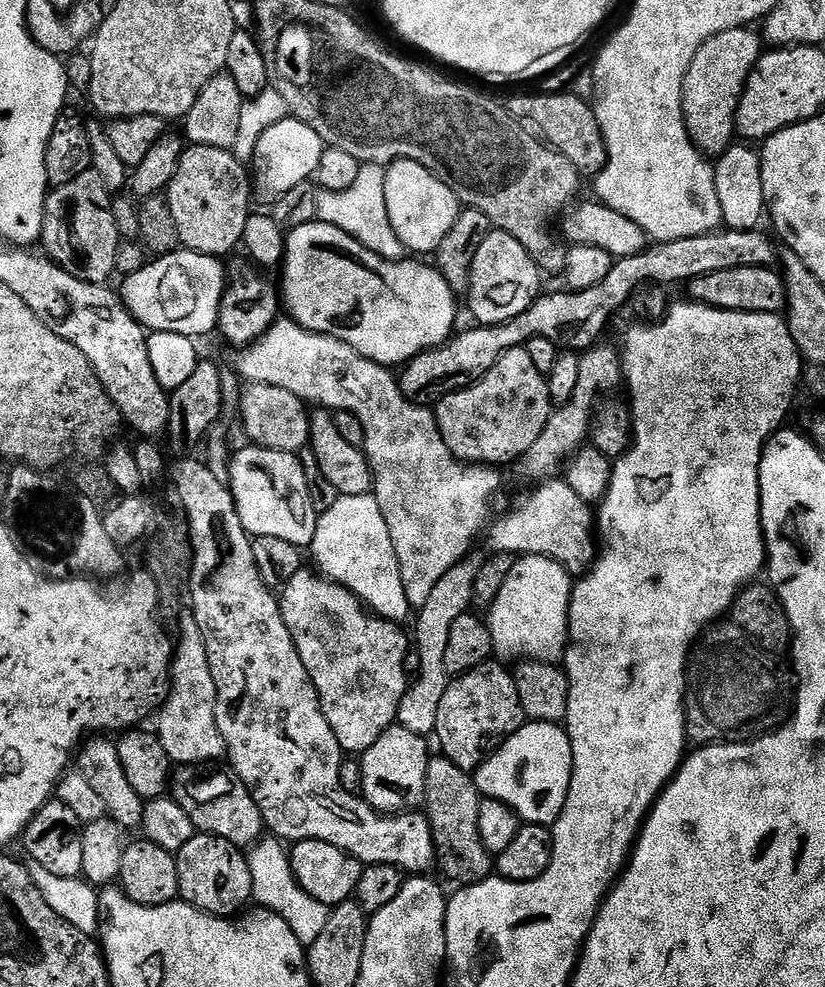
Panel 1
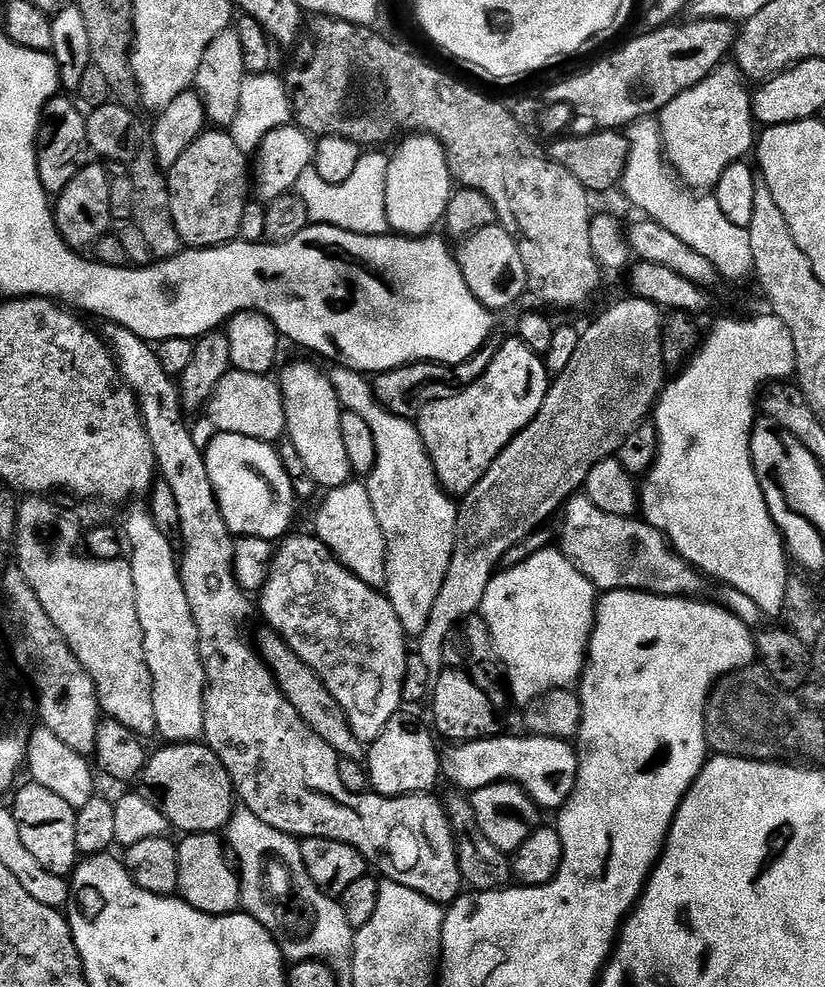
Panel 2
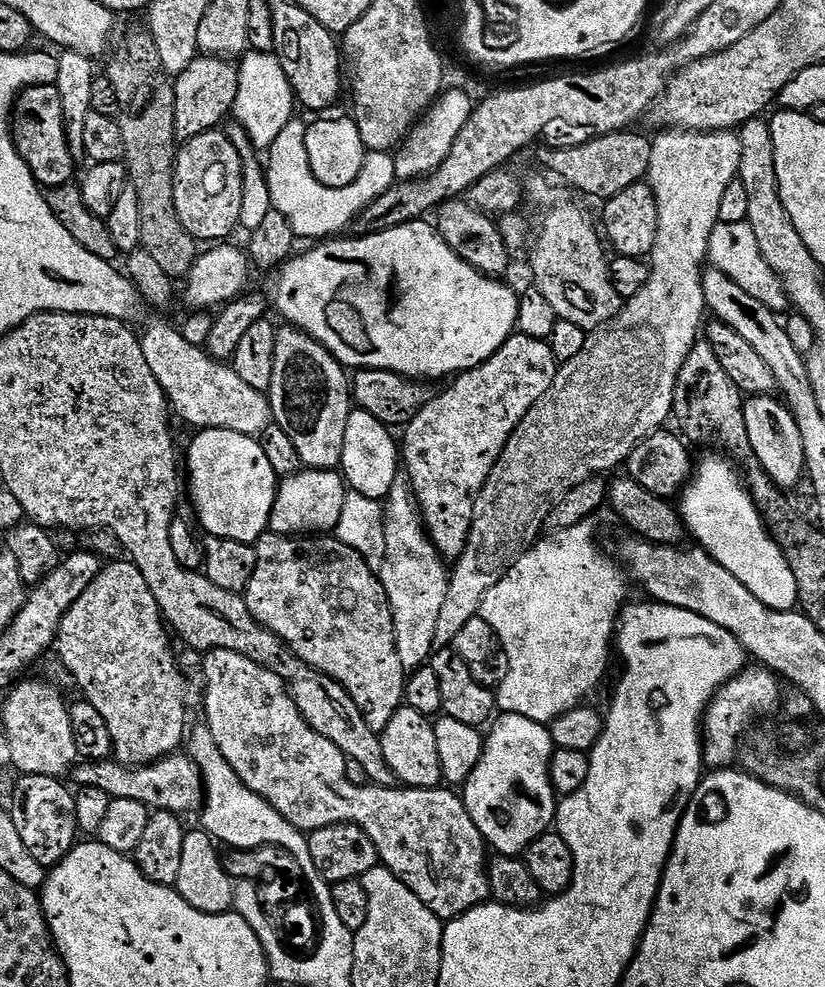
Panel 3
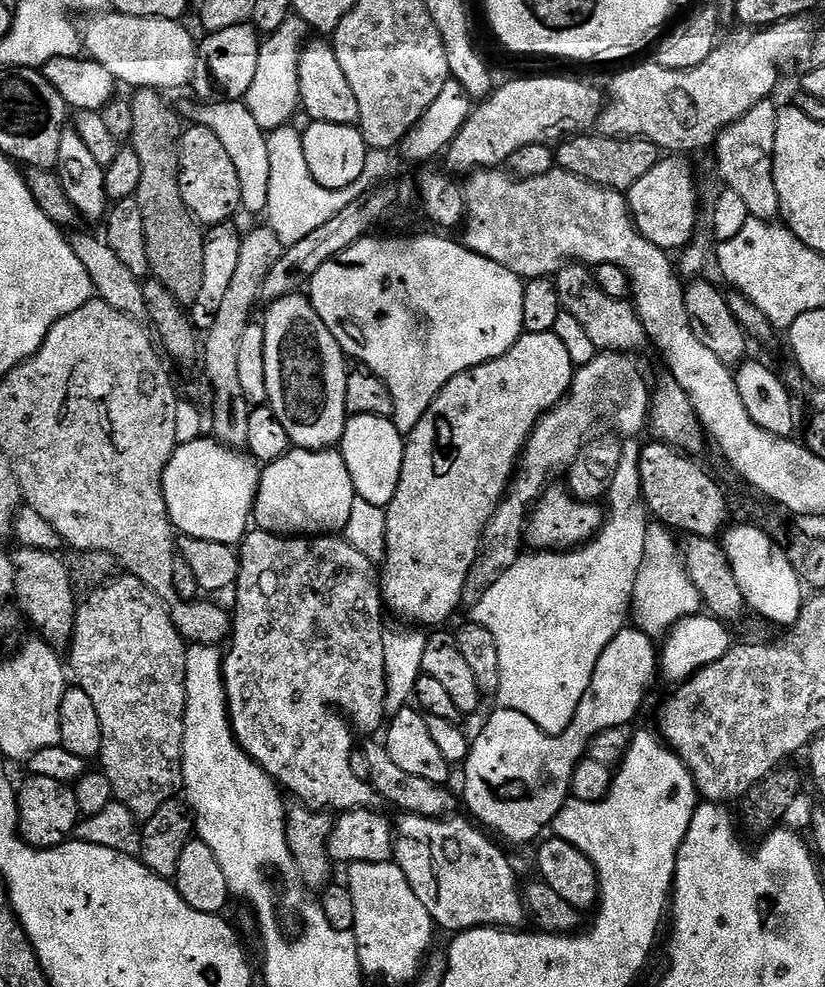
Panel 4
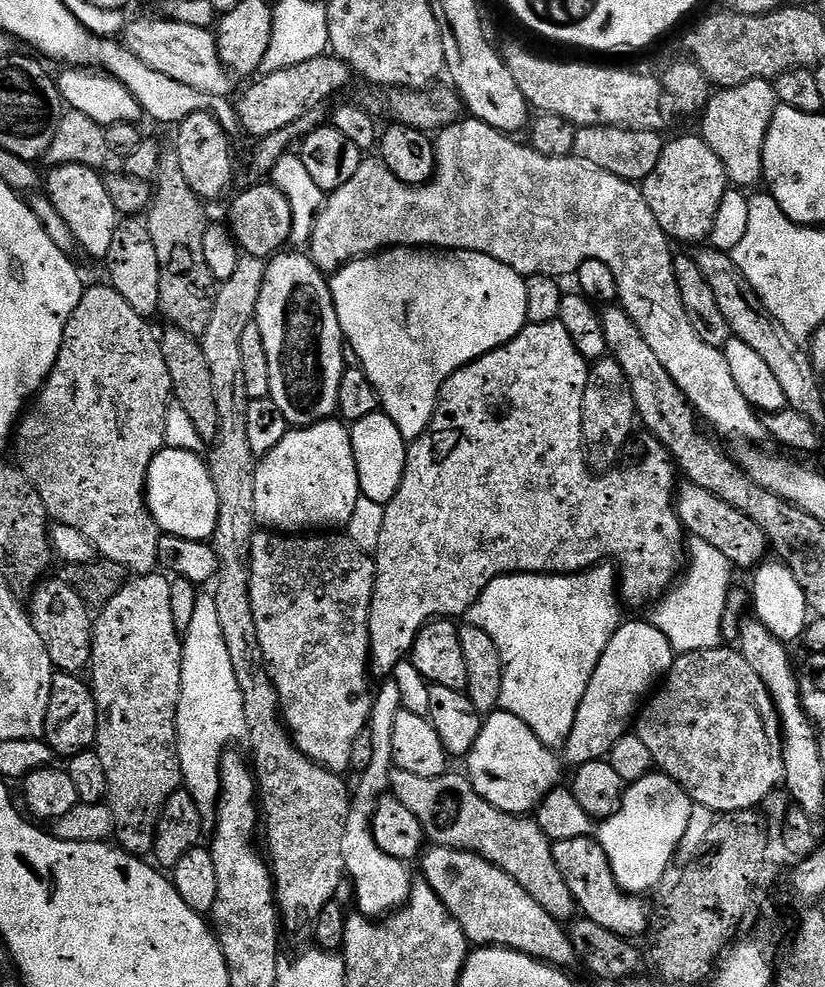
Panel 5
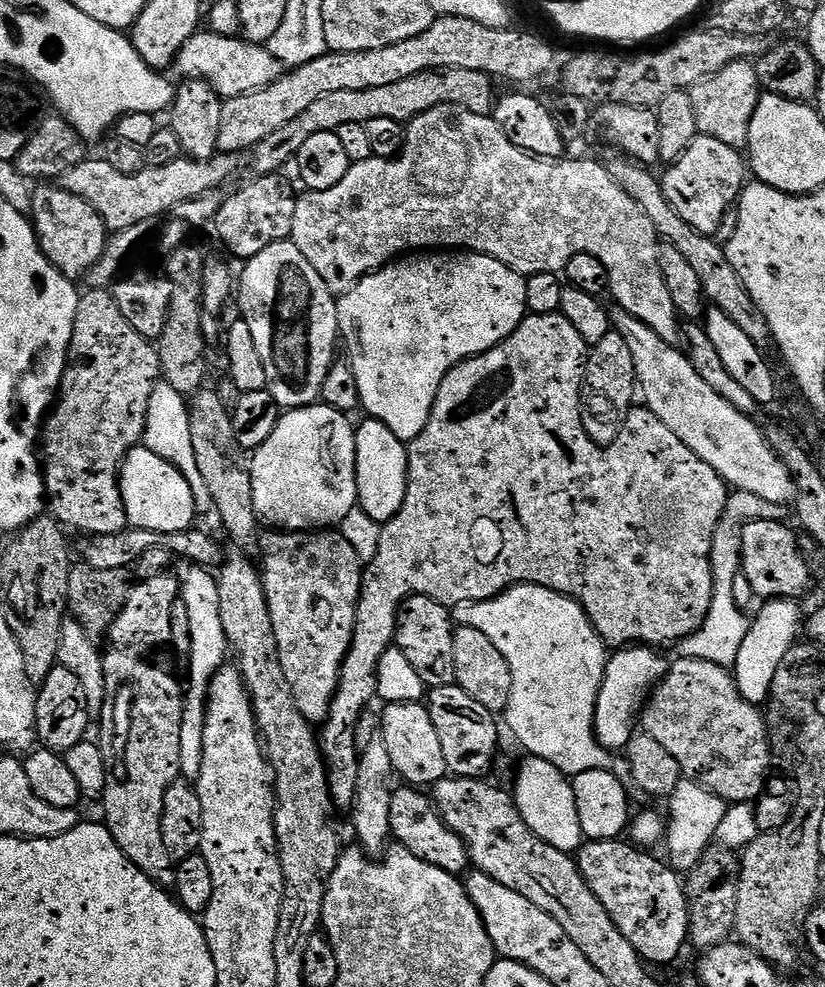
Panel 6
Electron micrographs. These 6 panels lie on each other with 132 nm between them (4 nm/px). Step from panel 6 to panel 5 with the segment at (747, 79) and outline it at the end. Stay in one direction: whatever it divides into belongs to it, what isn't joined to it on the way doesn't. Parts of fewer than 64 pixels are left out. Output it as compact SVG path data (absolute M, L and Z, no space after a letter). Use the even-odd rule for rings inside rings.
M751 80L750 82L742 82L742 86L713 91L708 98L707 104L702 109L704 121L701 122L700 128L698 128L699 135L703 136L704 141L710 146L710 150L714 150L714 154L722 162L729 181L737 189L748 190L751 184L757 183L759 185L761 183L764 175L762 150L766 140L766 130L772 121L772 115L776 112L777 107L778 101L773 81Z

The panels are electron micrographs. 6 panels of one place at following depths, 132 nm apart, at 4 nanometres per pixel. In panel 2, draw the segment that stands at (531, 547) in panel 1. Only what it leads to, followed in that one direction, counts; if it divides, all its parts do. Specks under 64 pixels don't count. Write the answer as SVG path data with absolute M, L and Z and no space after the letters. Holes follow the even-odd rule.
M577 494L564 505L562 509L562 517L564 521L560 524L560 536L558 532L558 548L563 552L569 560L572 561L573 566L585 576L591 584L595 586L601 593L617 592L618 590L630 590L631 592L653 592L656 596L682 596L685 598L696 598L701 595L700 591L704 588L706 577L704 573L699 572L693 564L687 564L682 557L672 549L672 545L668 543L668 537L660 532L654 526L650 526L648 521L643 518L633 518L630 516L619 516L618 514L606 514L602 510L598 510L598 506L594 506L594 502L590 502L588 497L583 494Z

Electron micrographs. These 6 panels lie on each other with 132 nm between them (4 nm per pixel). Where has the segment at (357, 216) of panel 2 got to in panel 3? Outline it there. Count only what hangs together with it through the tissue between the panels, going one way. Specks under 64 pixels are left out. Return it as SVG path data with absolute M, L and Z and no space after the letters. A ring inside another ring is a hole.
M293 118L286 126L282 127L278 138L266 149L266 175L270 186L270 198L274 211L282 214L286 222L294 230L297 238L304 236L308 242L316 242L321 238L332 238L340 232L355 217L356 213L374 198L380 198L397 183L396 157L391 151L371 152L364 158L362 174L350 182L350 186L331 188L322 186L318 178L310 170L310 162L306 158L306 134L308 124Z

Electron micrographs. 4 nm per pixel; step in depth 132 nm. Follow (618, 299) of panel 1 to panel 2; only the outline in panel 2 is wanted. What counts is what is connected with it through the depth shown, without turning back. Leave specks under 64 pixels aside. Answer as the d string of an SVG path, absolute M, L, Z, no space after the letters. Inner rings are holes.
M489 342L460 364L425 362L423 364L407 364L394 370L377 372L372 380L372 389L378 402L382 406L386 406L386 410L399 416L416 418L419 417L423 408L430 406L430 402L450 398L450 394L458 394L462 390L466 390L466 386L478 382L478 378L482 378L482 374L486 374L496 349L497 345Z

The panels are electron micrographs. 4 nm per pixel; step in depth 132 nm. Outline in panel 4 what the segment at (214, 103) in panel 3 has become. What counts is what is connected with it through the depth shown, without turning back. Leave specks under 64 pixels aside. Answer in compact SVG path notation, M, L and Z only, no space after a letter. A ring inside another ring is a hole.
M251 23L230 26L230 30L218 30L207 33L198 44L198 60L194 73L194 89L201 101L208 102L217 95L225 100L244 100L250 90L250 82L257 73L259 48L262 41L261 33Z

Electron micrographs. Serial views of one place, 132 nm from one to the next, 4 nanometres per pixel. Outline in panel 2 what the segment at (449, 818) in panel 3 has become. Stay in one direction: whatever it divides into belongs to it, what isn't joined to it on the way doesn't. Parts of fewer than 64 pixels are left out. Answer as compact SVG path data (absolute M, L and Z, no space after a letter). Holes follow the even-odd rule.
M109 323L105 328L108 329L103 329L103 339L115 359L116 367L120 369L120 376L140 405L140 417L154 446L159 475L168 483L170 490L174 490L174 499L178 501L178 539L184 543L184 552L182 548L178 560L180 577L190 602L190 610L194 614L194 622L198 626L200 657L204 659L204 683L207 685L204 690L203 739L214 750L214 754L218 754L222 766L226 766L243 807L258 814L258 818L274 826L274 830L286 832L289 836L321 836L327 840L346 842L354 846L354 850L358 850L358 854L362 854L373 869L377 868L375 871L383 879L410 886L410 890L418 890L418 894L430 898L435 904L451 905L461 895L462 881L456 857L456 839L448 821L447 807L441 801L439 804L432 794L378 796L369 790L359 796L350 794L346 786L342 786L338 779L341 757L337 756L333 748L326 746L326 742L322 742L322 738L318 738L318 734L314 734L306 722L302 722L298 710L294 710L294 706L290 706L282 694L275 676L260 657L259 651L250 643L249 637L248 640L244 637L244 627L252 616L252 604L248 601L251 600L249 593L236 581L232 569L236 540L219 511L201 445L196 445L184 421L186 413L184 405L180 403L177 381L163 368L157 349L149 341L114 323Z

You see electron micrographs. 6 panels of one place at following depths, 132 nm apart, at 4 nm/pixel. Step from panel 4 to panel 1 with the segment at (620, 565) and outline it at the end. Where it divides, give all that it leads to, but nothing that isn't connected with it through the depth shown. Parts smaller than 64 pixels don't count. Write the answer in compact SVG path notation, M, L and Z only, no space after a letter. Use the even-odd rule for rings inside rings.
M521 555L513 563L506 582L502 582L498 598L494 598L491 608L486 612L493 653L504 662L563 661L570 643L568 615L573 587L572 573L566 571L557 560L545 556Z

